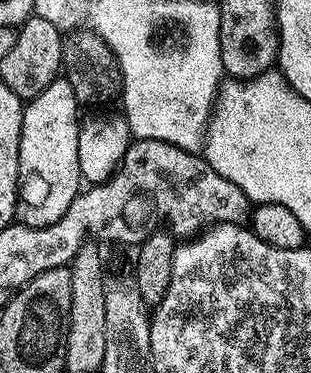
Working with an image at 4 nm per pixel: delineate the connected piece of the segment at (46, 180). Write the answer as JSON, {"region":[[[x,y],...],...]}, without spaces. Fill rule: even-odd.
{"region":[[[67,77],[55,78],[38,96],[25,105],[20,133],[20,188],[16,203],[19,225],[30,228],[46,228],[58,220],[70,208],[82,190],[78,164],[78,134],[81,119],[76,118],[78,103],[76,91],[70,88]]]}

